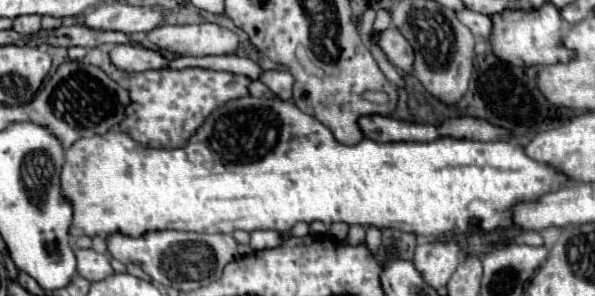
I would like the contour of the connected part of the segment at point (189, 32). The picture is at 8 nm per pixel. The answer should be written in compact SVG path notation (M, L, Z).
M214 23L160 25L148 33L148 41L158 49L192 57L230 55L238 49L238 35Z

